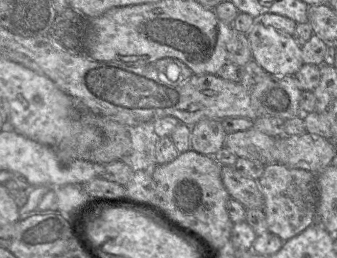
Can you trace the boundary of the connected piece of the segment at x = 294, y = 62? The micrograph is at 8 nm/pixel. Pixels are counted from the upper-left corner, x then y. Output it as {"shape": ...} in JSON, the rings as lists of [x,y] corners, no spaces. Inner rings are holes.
{"shape":[[[256,21],[247,32],[252,59],[268,74],[294,76],[304,64],[301,47],[291,35]]]}

